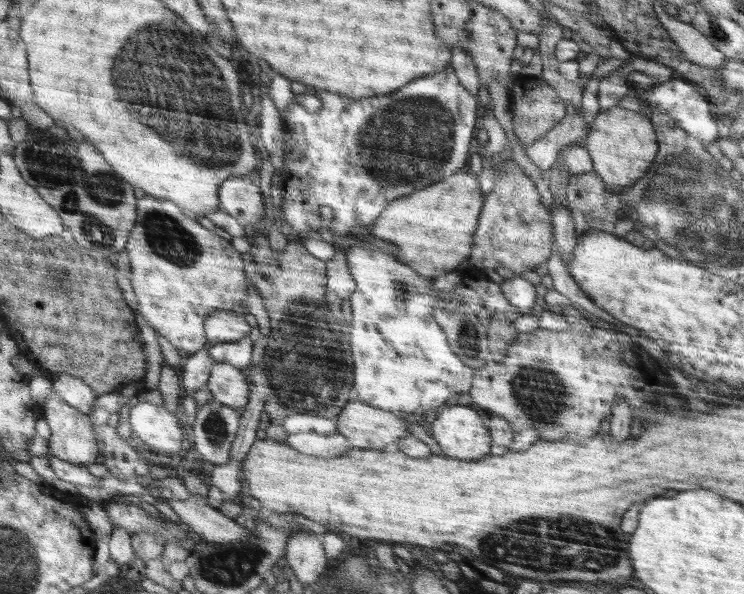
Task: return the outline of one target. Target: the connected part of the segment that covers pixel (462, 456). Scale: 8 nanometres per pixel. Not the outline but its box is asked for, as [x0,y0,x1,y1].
[431,405,490,460]

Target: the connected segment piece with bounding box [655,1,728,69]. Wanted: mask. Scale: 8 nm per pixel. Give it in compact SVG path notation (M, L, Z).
M655 1L656 15L683 53L697 65L711 69L720 68L728 59L727 56L716 50L706 36L696 31L690 24L684 24L666 14L663 5L660 1Z

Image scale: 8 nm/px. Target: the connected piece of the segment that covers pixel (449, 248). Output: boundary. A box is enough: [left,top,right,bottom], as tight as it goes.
[371,169,485,281]

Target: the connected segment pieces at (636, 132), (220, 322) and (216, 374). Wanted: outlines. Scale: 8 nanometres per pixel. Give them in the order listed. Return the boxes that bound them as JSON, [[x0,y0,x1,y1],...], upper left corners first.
[[581,105,659,189],[206,310,251,345],[204,363,251,411]]

